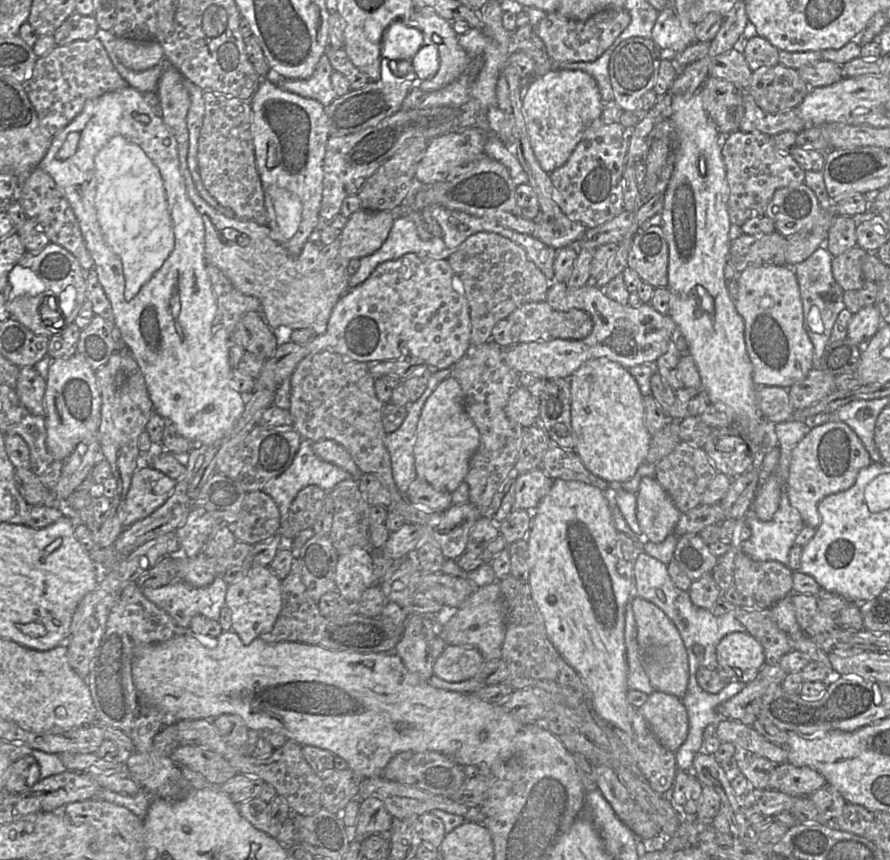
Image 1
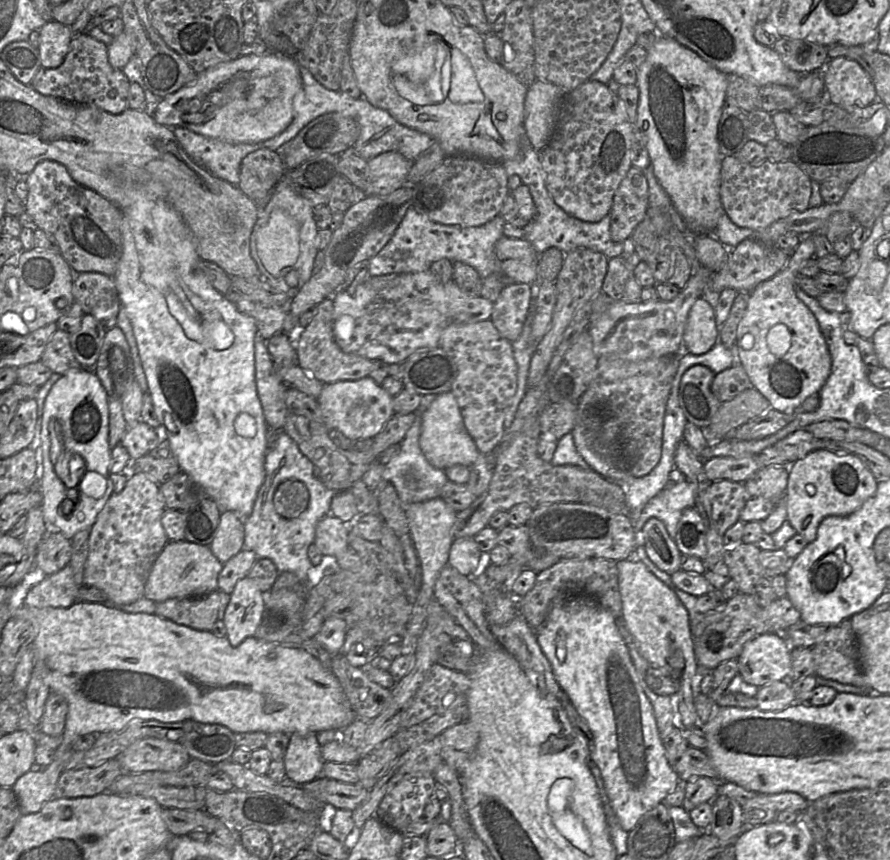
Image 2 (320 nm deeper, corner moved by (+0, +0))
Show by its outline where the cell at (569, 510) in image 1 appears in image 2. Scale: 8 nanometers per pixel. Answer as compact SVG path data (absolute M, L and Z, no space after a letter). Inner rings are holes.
M567 596L551 607L536 635L556 681L591 732L591 761L601 772L606 794L621 828L629 833L643 814L664 802L680 780L667 761L652 705L640 685L628 647L618 631L616 618L587 596Z

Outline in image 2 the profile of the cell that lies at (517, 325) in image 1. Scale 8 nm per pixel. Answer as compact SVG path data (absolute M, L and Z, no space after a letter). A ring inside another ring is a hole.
M507 280L499 297L493 303L490 320L499 333L510 342L521 334L535 286Z

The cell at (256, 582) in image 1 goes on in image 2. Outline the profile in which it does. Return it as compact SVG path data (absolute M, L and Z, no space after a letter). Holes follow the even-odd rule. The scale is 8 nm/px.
M252 579L239 580L230 593L223 618L230 645L237 647L245 638L252 637L264 618L264 593Z

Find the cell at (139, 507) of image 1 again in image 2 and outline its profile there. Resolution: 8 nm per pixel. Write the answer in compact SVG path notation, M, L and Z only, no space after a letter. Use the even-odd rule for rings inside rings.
M129 469L126 471L127 481L125 483L124 488L119 493L112 493L109 499L107 500L106 504L104 505L103 509L99 512L93 526L90 529L89 534L89 541L88 541L88 556L84 565L84 572L83 572L83 584L94 586L106 594L108 604L112 604L113 606L120 606L131 604L141 597L144 597L144 584L146 582L147 576L151 570L151 567L162 551L164 546L169 542L169 539L164 531L164 528L161 524L161 517L164 511L167 509L165 505L164 498L160 492L159 484L155 481L150 479L144 473L140 472L131 472Z

